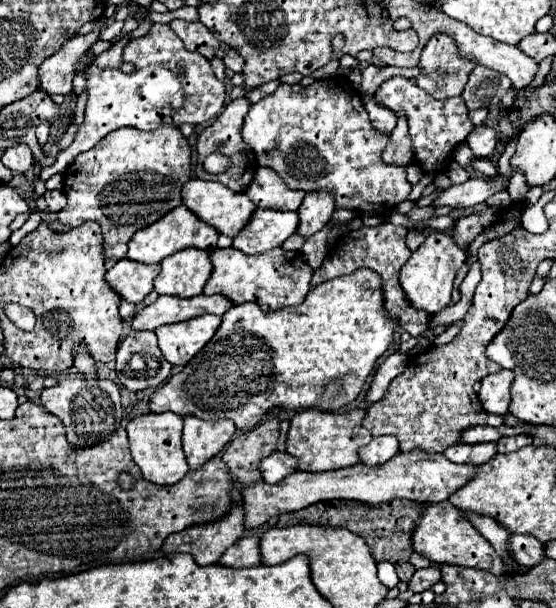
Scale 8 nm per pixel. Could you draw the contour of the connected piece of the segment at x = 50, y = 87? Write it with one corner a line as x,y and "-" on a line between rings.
97,34
69,38
51,58
47,58
39,68
39,88
51,94
71,94
73,90
73,66
75,62
97,42

